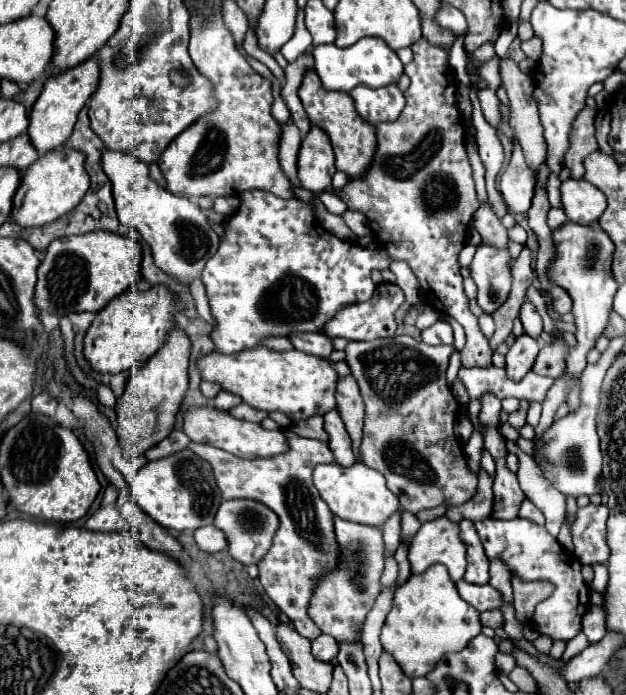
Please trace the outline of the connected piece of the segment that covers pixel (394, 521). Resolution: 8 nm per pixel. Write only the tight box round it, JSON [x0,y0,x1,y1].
[382,511,400,551]

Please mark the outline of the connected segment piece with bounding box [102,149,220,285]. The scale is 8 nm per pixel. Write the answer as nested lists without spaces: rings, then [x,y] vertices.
[[[102,151],[102,169],[112,183],[112,195],[116,201],[118,219],[140,231],[144,241],[152,247],[154,263],[188,285],[194,277],[200,277],[208,257],[218,249],[218,235],[212,231],[206,213],[190,199],[176,197],[160,187],[148,171],[148,165],[134,157],[132,151]]]

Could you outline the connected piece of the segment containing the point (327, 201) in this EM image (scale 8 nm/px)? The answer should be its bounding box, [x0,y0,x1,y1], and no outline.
[320,191,346,215]

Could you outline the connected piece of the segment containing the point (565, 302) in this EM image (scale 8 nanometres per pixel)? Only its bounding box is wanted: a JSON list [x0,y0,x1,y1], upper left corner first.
[548,287,572,317]

